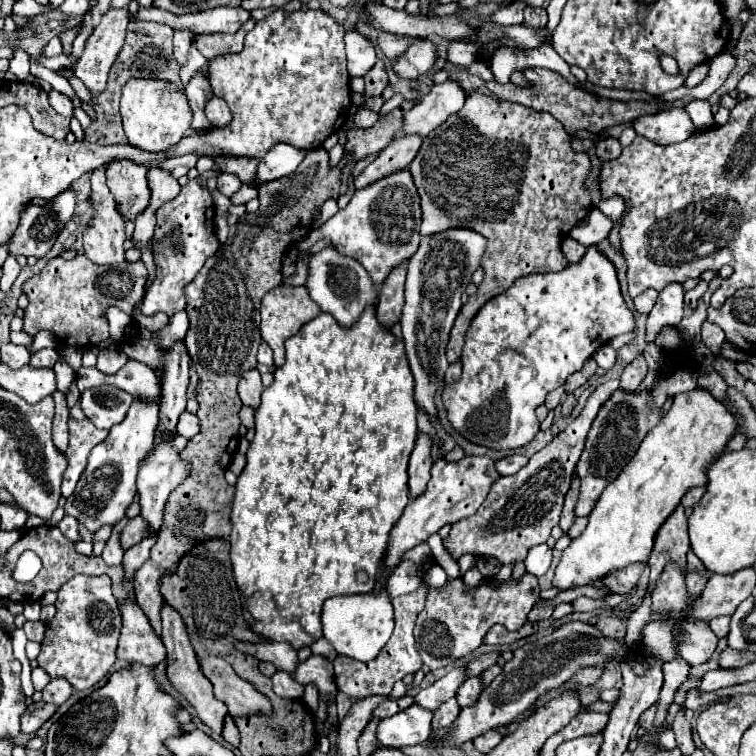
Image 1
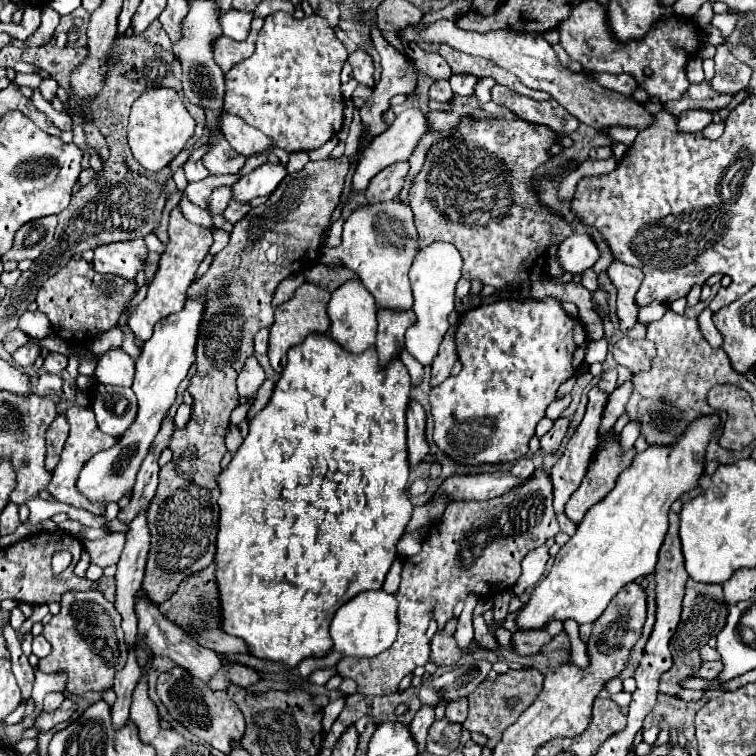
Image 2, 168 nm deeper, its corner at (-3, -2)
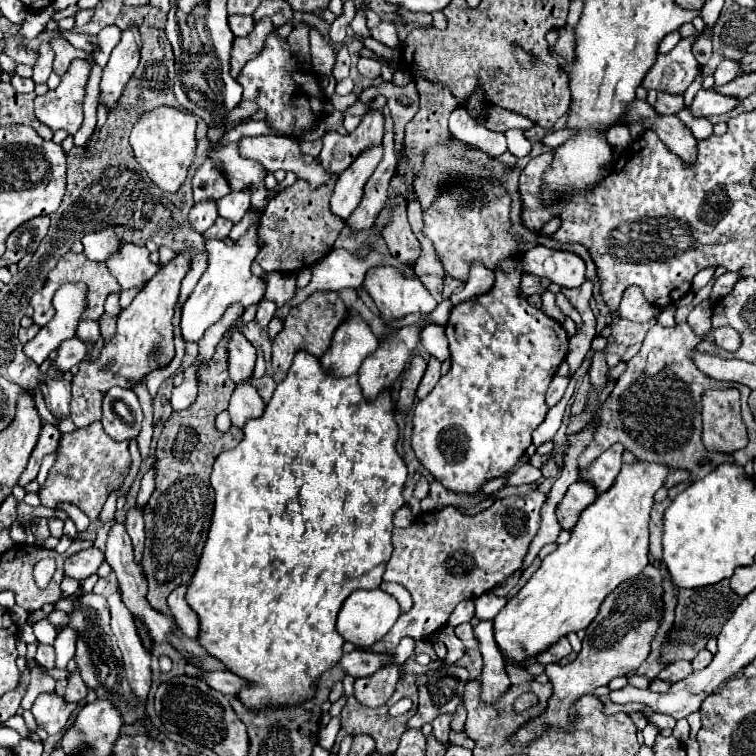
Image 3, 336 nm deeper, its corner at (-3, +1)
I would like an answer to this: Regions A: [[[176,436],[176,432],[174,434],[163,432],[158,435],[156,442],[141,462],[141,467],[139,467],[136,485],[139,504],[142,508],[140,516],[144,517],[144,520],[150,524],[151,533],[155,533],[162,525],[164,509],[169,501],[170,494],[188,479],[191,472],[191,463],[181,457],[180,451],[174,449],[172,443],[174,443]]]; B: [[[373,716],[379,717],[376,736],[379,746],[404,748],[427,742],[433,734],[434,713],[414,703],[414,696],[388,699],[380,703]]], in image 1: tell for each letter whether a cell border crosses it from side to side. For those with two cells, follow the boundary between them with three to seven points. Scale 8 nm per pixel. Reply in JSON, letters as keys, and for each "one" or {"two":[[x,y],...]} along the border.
{"A":"one","B":{"two":[[414,704],[397,712],[381,720]]}}

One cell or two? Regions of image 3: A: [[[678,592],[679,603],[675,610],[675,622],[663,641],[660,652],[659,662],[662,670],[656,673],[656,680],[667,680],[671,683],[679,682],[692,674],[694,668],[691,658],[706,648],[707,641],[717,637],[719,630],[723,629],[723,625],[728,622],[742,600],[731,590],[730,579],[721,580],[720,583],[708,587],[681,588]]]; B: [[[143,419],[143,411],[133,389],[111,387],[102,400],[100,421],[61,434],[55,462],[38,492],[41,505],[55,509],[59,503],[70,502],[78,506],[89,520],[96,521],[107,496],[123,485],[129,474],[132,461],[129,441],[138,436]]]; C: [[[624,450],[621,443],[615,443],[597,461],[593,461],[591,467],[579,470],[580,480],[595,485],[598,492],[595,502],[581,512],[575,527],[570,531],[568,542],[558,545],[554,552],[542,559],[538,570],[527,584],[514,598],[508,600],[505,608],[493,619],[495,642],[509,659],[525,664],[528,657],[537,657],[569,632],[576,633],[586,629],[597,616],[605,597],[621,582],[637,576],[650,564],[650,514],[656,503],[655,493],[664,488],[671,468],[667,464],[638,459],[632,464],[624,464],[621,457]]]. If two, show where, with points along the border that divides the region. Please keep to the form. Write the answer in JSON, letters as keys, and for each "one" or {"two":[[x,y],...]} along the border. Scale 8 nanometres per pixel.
{"A":{"two":[[690,660],[675,660],[662,668]]},"B":{"two":[[101,421],[102,428],[109,436],[114,439],[128,441]]},"C":{"two":[[622,463],[614,481],[608,488],[598,494]]}}

